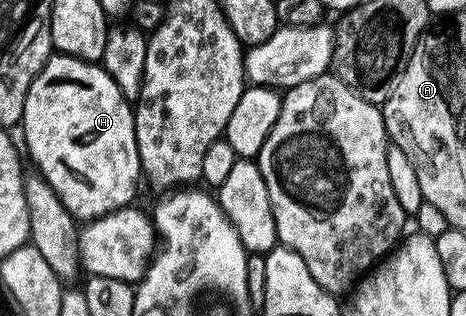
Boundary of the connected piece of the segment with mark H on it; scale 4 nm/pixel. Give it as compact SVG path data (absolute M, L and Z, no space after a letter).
M54 54L49 57L49 61L43 66L43 70L35 78L35 82L31 82L31 90L27 90L27 102L23 106L23 118L21 119L20 131L25 131L25 148L29 151L29 156L34 160L36 171L41 173L41 177L51 186L51 190L55 190L55 194L59 194L59 202L63 202L63 206L67 206L67 210L78 221L88 222L98 220L101 216L111 214L120 208L130 207L134 203L133 195L137 192L137 179L142 179L141 159L139 158L139 146L135 138L135 118L133 117L134 105L125 99L125 96L119 90L119 86L115 86L115 82L111 78L111 74L107 74L100 63L80 60L74 56L62 56Z

